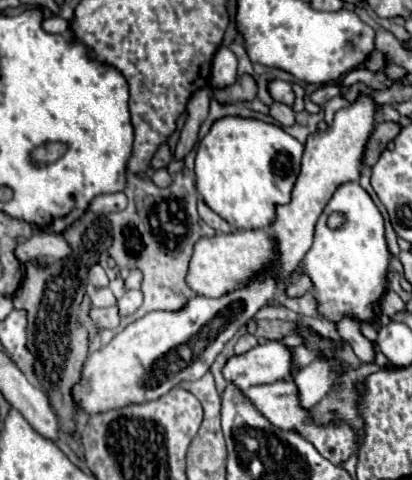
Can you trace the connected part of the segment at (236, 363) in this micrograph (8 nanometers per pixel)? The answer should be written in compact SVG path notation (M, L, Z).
M268 341L256 345L248 353L232 355L224 367L222 375L228 383L246 391L252 385L276 383L290 377L290 351L278 341Z

